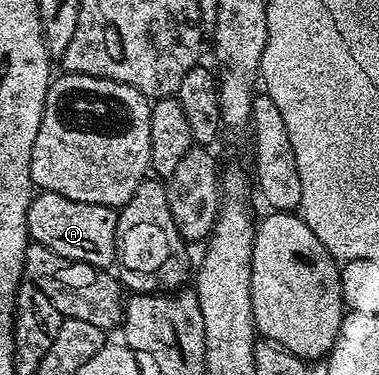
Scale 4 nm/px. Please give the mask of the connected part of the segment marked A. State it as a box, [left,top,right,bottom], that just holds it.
[26,191,117,269]

